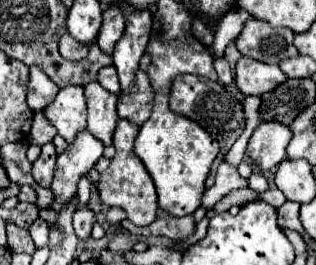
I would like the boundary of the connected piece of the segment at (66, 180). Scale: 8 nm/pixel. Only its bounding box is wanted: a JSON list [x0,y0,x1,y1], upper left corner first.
[50,131,104,211]

